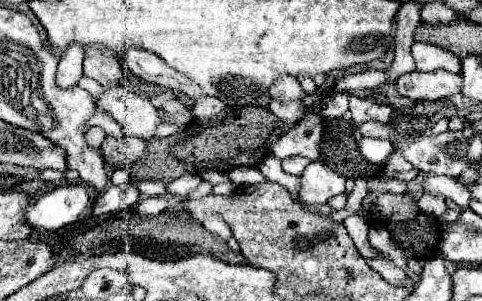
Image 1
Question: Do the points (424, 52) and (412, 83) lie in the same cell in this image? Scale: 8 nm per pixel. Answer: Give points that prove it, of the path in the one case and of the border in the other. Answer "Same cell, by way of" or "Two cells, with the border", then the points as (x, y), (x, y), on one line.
Two cells, with the border (415, 70), (421, 72), (428, 72), (435, 71), (436, 69), (445, 69), (447, 72), (450, 73), (461, 74)

